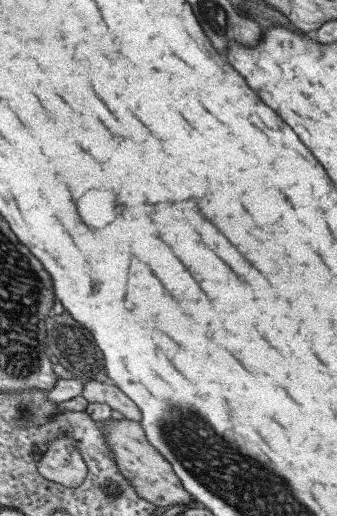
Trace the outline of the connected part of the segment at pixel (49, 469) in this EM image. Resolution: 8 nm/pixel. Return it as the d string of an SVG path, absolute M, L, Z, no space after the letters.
M69 433L58 435L53 441L47 443L47 447L43 450L37 450L35 467L41 477L56 482L64 488L75 488L85 479L87 468L82 455L77 450L77 443L68 435Z

